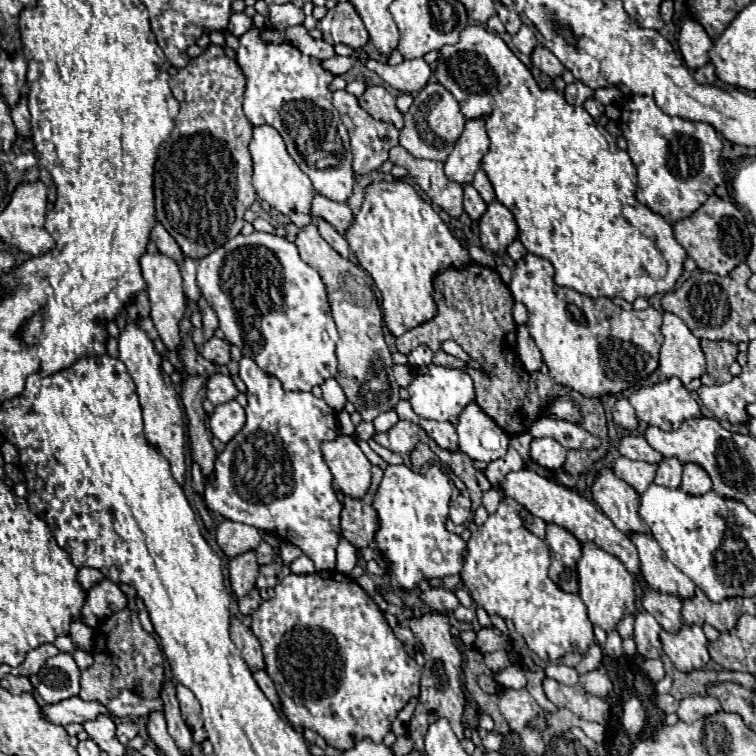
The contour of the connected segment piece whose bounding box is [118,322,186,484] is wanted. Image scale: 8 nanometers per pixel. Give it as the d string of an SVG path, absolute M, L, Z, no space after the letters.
M128 322L120 328L118 336L118 350L120 360L126 364L128 374L136 384L136 394L140 398L140 406L144 412L144 436L150 444L158 446L158 450L168 458L172 466L172 476L184 484L184 412L181 408L179 397L173 387L168 374L162 374L162 356L156 352L148 334L140 328L138 322Z

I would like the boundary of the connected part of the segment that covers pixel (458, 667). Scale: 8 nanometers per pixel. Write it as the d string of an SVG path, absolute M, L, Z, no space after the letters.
M430 612L422 614L418 618L406 620L406 626L414 632L414 638L418 642L418 650L422 652L426 664L424 664L424 676L422 676L422 692L418 698L418 706L412 714L412 720L408 724L408 736L414 742L414 748L422 752L424 748L424 736L428 726L438 718L448 718L458 740L464 738L462 732L462 712L464 712L464 692L460 686L460 674L462 674L462 656L458 648L452 644L450 624L448 616L442 612Z

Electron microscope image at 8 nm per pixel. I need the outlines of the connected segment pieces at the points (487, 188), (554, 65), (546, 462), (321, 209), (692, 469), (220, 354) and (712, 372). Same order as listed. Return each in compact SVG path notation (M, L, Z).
M482 166L478 168L476 178L474 178L472 186L474 186L474 188L480 192L480 196L484 198L484 202L486 202L486 204L490 204L490 202L494 200L494 188L492 188L492 184L490 184L490 180L488 180L486 172L482 170Z
M540 44L534 48L534 52L530 54L530 58L532 58L534 66L536 66L536 68L540 68L540 70L542 70L544 74L548 74L550 78L562 76L562 72L566 70L566 68L560 64L560 60L558 60L550 50L542 48Z
M534 438L530 444L532 460L548 470L562 468L566 460L566 448L562 448L554 438Z
M314 194L314 198L312 198L310 216L322 218L322 220L330 222L340 234L346 232L346 228L350 226L352 218L354 218L354 214L352 214L352 210L348 208L348 204L328 200L328 198L320 196L320 194Z
M694 462L684 464L684 476L682 476L682 484L680 488L688 494L706 494L712 488L712 480L708 476L708 472L704 472L704 468L700 468Z
M212 336L208 342L204 342L204 346L200 348L200 354L214 364L228 364L230 362L230 344L222 338Z
M700 340L700 346L706 354L706 376L702 376L702 384L724 384L730 382L734 376L728 372L730 364L736 360L738 346L726 340Z

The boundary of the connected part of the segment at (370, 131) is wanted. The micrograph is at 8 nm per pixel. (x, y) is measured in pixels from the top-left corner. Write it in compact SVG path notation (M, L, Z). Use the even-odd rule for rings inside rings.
M346 90L342 92L334 92L334 108L340 112L340 118L350 134L350 148L354 154L354 172L356 174L368 174L376 168L380 168L386 160L388 160L388 152L390 148L394 148L398 144L398 130L392 124L374 120L364 108L360 108L360 102L356 96L348 94Z

